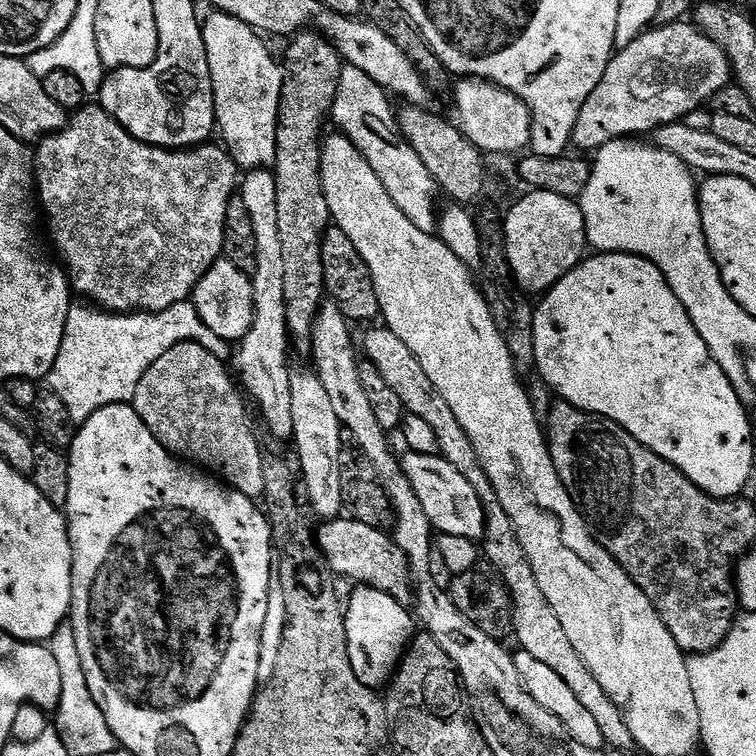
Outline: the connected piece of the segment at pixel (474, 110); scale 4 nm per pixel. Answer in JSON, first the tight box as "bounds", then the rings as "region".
{"bounds":[455,78,532,154],"region":[[[460,78],[456,83],[456,116],[455,123],[461,134],[479,148],[481,153],[516,152],[520,154],[532,142],[532,115],[526,106],[514,94],[496,84],[475,78]]]}

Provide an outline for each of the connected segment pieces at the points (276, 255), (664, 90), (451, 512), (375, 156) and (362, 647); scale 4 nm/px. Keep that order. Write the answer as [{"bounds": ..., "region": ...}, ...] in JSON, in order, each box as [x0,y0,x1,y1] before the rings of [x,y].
[{"bounds":[234,170,294,442],"region":[[[268,170],[245,171],[238,184],[238,199],[246,202],[246,210],[250,210],[258,254],[256,269],[250,274],[254,290],[254,320],[244,339],[239,341],[234,364],[240,367],[244,375],[243,391],[254,408],[256,403],[269,434],[276,440],[288,442],[292,440],[294,430],[294,410],[290,410],[290,378],[293,369],[288,368],[290,337],[286,326],[286,298],[282,290],[282,241],[278,235],[278,186],[275,175]]]},{"bounds":[572,23,733,150],"region":[[[687,23],[666,24],[649,27],[630,46],[619,49],[606,66],[602,82],[594,86],[594,94],[586,98],[582,114],[574,126],[572,144],[575,147],[595,150],[612,140],[636,138],[644,132],[650,134],[653,129],[663,124],[674,124],[683,121],[684,116],[696,109],[703,109],[733,79],[732,63],[721,48],[710,37],[692,30],[688,36]]]},{"bounds":[402,451,486,541],"region":[[[405,451],[402,456],[404,473],[414,486],[414,494],[418,494],[418,502],[422,502],[422,510],[426,510],[426,518],[430,518],[433,529],[440,536],[458,534],[462,538],[483,541],[486,514],[484,504],[474,491],[474,486],[462,478],[462,473],[455,466],[450,466],[444,457],[437,454],[418,454]]]},{"bounds":[331,65,438,233],"region":[[[344,65],[342,78],[338,82],[338,94],[332,103],[331,119],[336,119],[339,131],[366,158],[366,162],[374,168],[374,174],[382,178],[382,186],[386,186],[386,194],[394,198],[398,210],[418,226],[418,230],[435,233],[438,228],[438,207],[436,196],[438,189],[430,170],[422,166],[422,158],[414,154],[414,150],[400,135],[397,113],[392,112],[393,101],[389,93],[384,91],[366,70],[358,70],[358,66]]]},{"bounds":[344,586,414,690],"region":[[[363,586],[353,589],[352,597],[349,600],[347,597],[344,610],[350,666],[354,666],[354,674],[358,674],[358,682],[362,682],[362,686],[380,690],[396,675],[396,669],[407,653],[408,645],[414,639],[414,616],[409,609],[408,612],[404,609],[405,605],[401,601],[382,590]]]}]

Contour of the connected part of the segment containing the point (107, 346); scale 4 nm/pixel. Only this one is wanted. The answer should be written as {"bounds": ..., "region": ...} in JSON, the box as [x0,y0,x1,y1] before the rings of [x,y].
{"bounds":[46,300,233,426],"region":[[[188,300],[161,312],[109,312],[80,303],[84,302],[73,303],[66,318],[62,350],[58,350],[58,358],[54,358],[54,366],[46,378],[47,387],[62,398],[66,410],[70,410],[72,423],[77,426],[85,424],[106,406],[131,402],[138,382],[142,382],[142,374],[146,374],[166,350],[174,350],[174,346],[182,342],[194,342],[222,361],[233,359],[233,345],[218,338],[218,334],[202,322],[196,305]]]}

